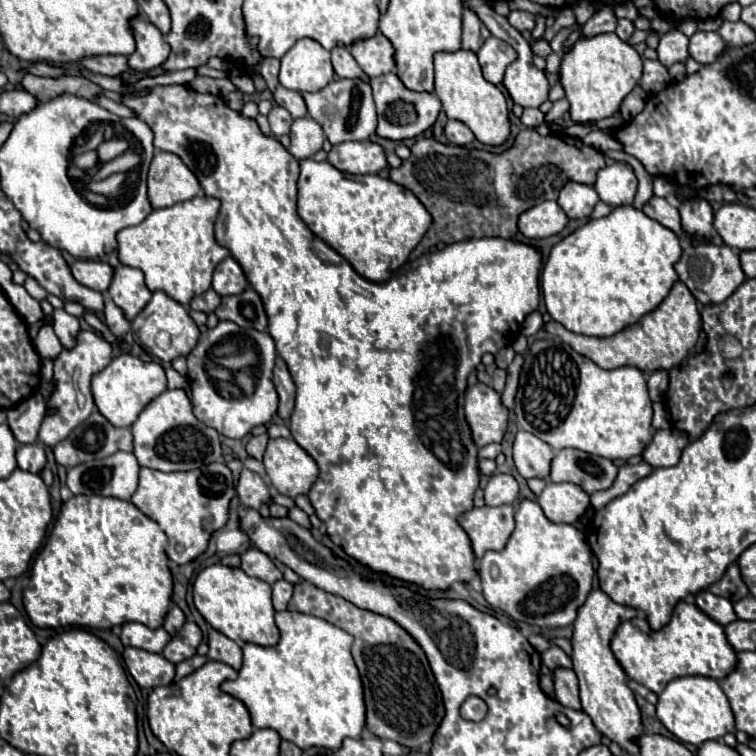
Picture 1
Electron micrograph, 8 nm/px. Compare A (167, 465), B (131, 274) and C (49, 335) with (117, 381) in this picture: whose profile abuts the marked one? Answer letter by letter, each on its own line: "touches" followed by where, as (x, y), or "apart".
A: touches (146, 405)
B: apart
C: apart

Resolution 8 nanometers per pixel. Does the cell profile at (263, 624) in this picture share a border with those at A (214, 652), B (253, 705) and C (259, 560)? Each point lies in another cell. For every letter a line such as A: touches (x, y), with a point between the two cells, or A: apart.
A: touches (225, 635)
B: touches (263, 645)
C: touches (254, 576)

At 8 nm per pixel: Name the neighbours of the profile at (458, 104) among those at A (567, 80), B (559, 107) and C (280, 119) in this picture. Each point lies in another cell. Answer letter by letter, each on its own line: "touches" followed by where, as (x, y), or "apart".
A: apart
B: apart
C: apart

